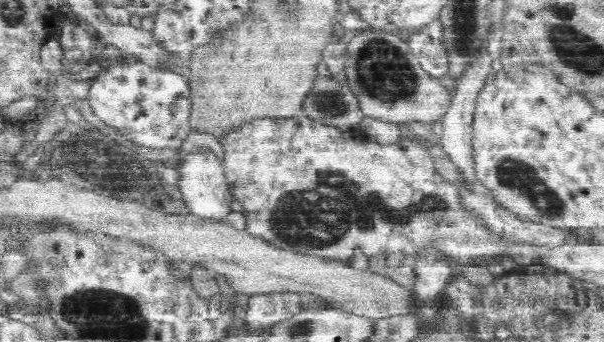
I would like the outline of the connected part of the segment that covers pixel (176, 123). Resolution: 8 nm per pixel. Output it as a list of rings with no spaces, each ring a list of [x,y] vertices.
[[[136,57],[111,61],[91,80],[87,100],[101,121],[141,147],[178,150],[191,133],[190,82],[167,66],[143,63]]]

